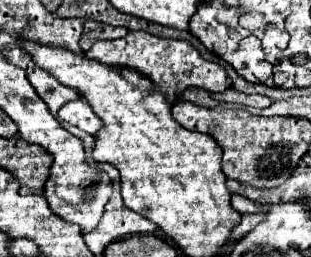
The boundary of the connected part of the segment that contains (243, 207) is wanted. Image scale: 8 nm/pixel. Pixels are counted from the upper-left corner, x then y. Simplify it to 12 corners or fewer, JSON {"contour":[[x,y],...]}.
{"contour":[[239,194],[231,196],[231,206],[239,214],[257,212],[257,206]]}

